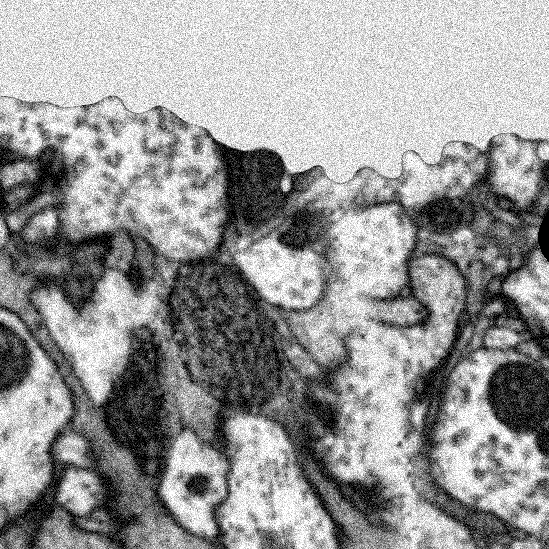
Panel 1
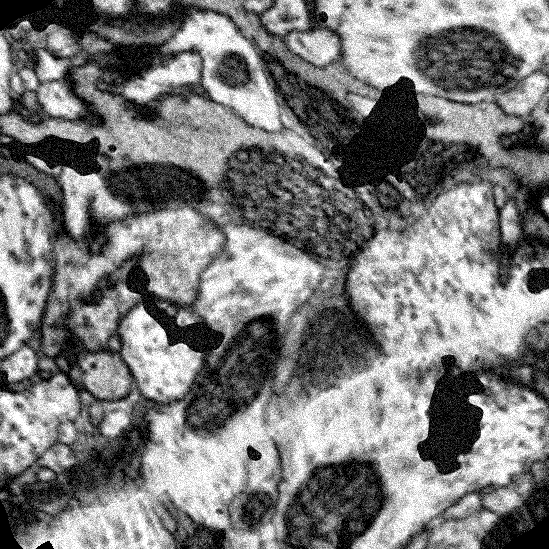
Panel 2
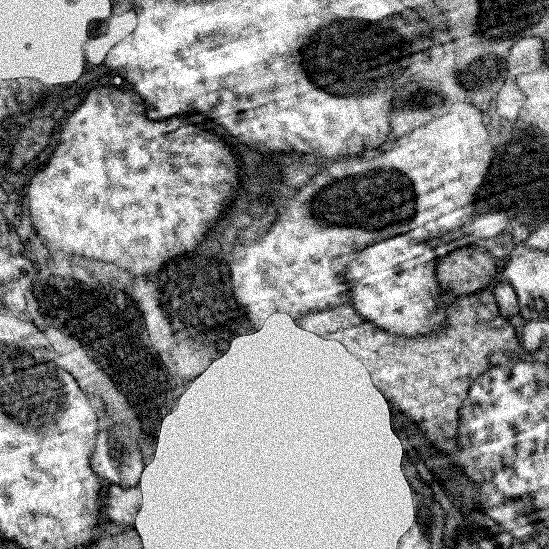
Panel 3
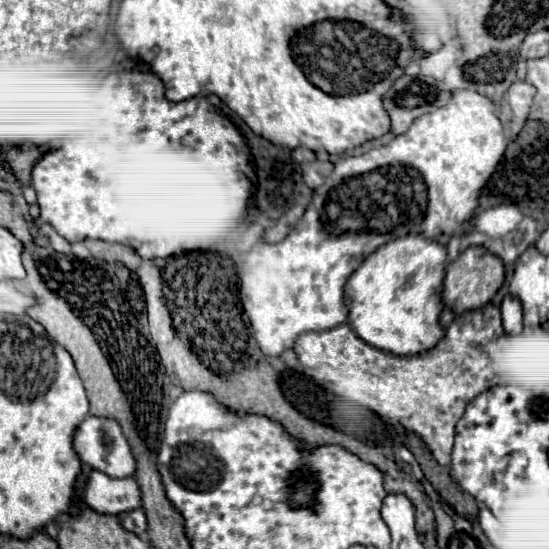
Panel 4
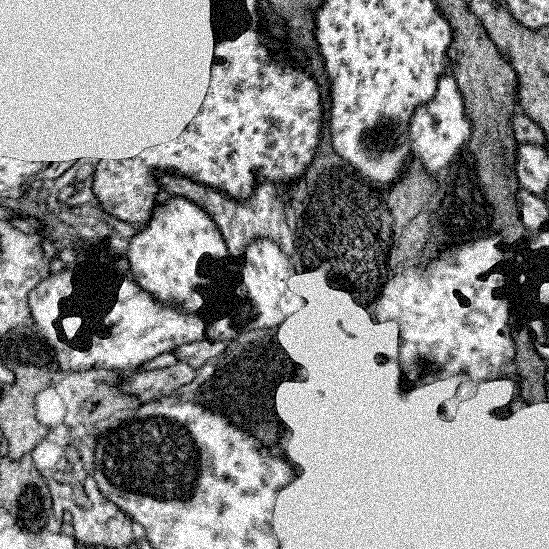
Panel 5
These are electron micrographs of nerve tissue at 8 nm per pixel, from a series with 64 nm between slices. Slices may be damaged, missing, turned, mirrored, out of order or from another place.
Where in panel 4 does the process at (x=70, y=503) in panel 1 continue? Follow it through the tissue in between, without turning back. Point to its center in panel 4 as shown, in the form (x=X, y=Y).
(x=107, y=495)

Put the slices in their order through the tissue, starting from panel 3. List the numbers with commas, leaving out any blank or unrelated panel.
3, 4, 2, 1, 5

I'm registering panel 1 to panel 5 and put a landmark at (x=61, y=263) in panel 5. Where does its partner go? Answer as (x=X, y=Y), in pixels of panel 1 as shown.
(x=468, y=194)

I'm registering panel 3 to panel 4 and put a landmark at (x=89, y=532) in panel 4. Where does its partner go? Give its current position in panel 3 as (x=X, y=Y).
(x=110, y=545)

